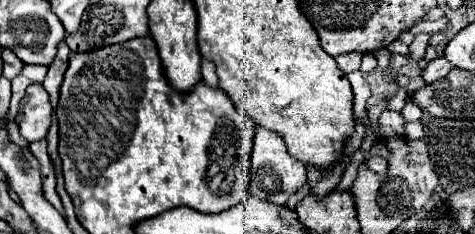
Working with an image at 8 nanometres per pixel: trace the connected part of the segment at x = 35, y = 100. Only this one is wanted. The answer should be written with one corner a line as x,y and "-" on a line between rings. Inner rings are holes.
33,84
27,88
27,94
19,106
17,122
21,128
21,136
27,142
35,142
47,136
51,124
51,102
41,84

